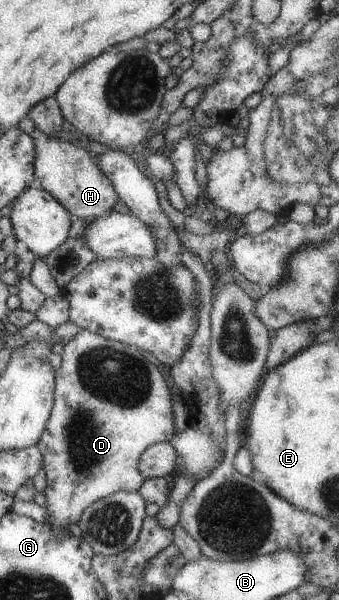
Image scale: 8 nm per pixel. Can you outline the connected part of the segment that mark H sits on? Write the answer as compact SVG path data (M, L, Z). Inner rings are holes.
M40 129L29 134L35 144L34 172L40 186L49 192L72 215L86 218L100 218L112 212L119 200L110 179L99 165L96 154L76 147L62 136L47 135Z

